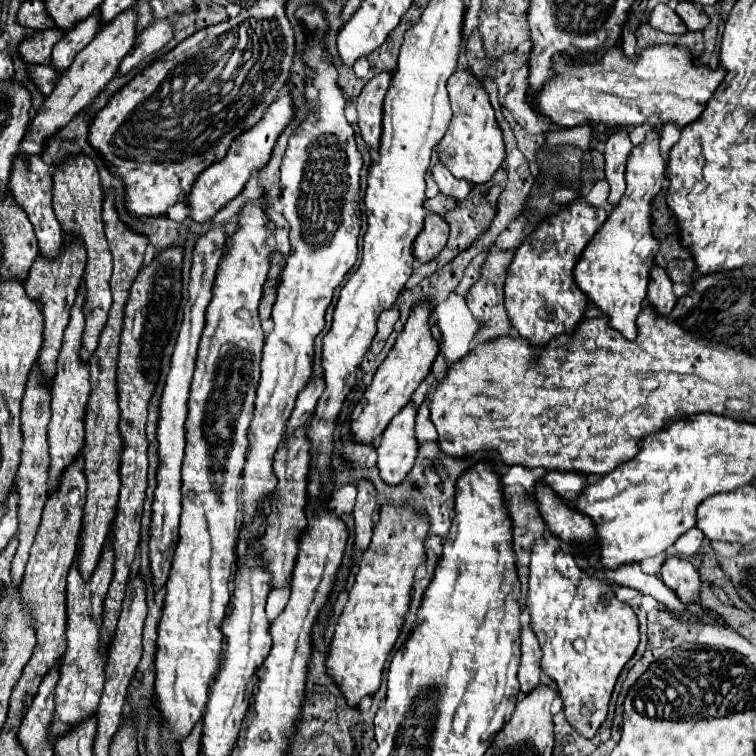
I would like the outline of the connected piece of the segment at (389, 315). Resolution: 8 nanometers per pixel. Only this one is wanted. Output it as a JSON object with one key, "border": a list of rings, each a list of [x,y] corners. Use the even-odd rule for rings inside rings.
{"border":[[[392,306],[392,308],[388,308],[388,310],[384,310],[380,314],[380,318],[378,318],[378,332],[376,332],[374,340],[372,340],[370,352],[378,354],[382,350],[382,346],[384,346],[386,338],[390,336],[390,332],[392,332],[392,328],[394,328],[394,324],[396,324],[398,318],[400,318],[400,312],[398,312],[396,306]]]}

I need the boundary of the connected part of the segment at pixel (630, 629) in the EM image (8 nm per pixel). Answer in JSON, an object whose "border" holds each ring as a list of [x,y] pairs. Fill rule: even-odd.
{"border":[[[556,536],[550,540],[542,538],[532,548],[526,604],[530,608],[532,632],[542,648],[540,668],[556,682],[568,724],[584,738],[594,738],[606,720],[618,674],[640,642],[634,610],[616,600],[614,590],[600,578],[582,572],[576,556],[564,554]]]}

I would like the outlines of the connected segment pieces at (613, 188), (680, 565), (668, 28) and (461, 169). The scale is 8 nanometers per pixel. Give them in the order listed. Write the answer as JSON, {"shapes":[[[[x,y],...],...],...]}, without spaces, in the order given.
{"shapes":[[[[624,130],[614,132],[604,148],[604,158],[606,158],[606,182],[610,184],[610,196],[608,202],[612,208],[616,208],[618,200],[622,198],[624,190],[626,190],[626,182],[624,182],[624,172],[626,172],[626,160],[628,154],[632,150],[632,142],[628,138],[628,134]]],[[[670,556],[662,570],[660,570],[662,582],[676,592],[682,604],[696,604],[700,602],[700,576],[696,568],[688,560],[680,560],[676,556]]],[[[658,4],[650,12],[648,22],[654,30],[660,30],[660,32],[666,32],[666,34],[684,34],[684,32],[688,32],[688,28],[680,20],[680,16],[674,10],[670,10],[666,4]]],[[[456,70],[448,80],[448,96],[452,106],[452,122],[436,146],[438,160],[452,172],[454,178],[462,178],[472,184],[484,184],[504,162],[504,140],[494,120],[488,94],[470,74],[470,70]]]]}

